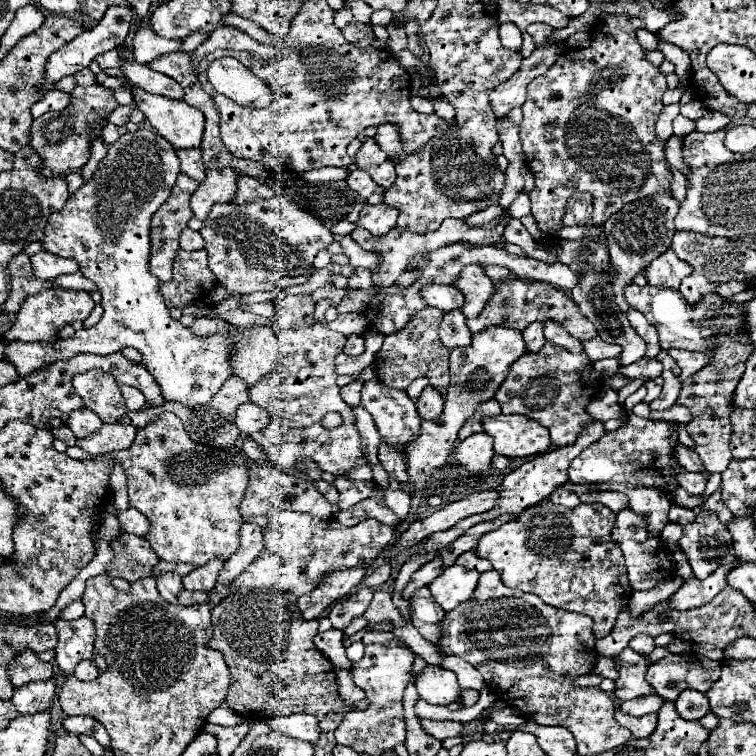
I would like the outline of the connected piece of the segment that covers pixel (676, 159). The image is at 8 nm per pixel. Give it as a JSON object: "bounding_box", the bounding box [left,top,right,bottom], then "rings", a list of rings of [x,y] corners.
{"bounding_box":[666,136,690,174],"rings":[[[672,136],[670,140],[668,140],[668,144],[666,144],[666,160],[668,160],[668,164],[672,164],[674,168],[678,168],[682,174],[690,174],[690,168],[686,168],[686,164],[682,162],[682,138],[678,138],[678,136]]]}

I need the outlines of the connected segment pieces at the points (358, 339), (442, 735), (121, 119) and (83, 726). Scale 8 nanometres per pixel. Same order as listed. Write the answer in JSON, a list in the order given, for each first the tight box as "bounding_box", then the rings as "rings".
[{"bounding_box":[344,336,366,356],"rings":[[[348,336],[348,342],[344,346],[344,354],[348,356],[360,356],[366,350],[362,336]]]},{"bounding_box":[420,720,462,740],"rings":[[[420,720],[422,728],[426,732],[430,732],[430,736],[434,736],[436,740],[446,740],[450,736],[460,736],[462,734],[462,724],[460,722],[434,722],[434,720]]]},{"bounding_box":[108,104,134,126],"rings":[[[130,104],[130,106],[118,106],[118,108],[116,108],[116,110],[110,114],[108,122],[116,124],[116,126],[124,126],[124,124],[130,120],[132,110],[134,110],[134,106],[132,106],[132,104]]]},{"bounding_box":[62,716,110,748],"rings":[[[68,716],[68,718],[64,718],[62,726],[64,726],[68,732],[72,732],[72,734],[92,736],[92,738],[96,738],[104,748],[110,748],[110,736],[108,736],[106,728],[104,728],[98,720],[94,720],[94,718],[88,718],[88,716],[72,716],[72,718],[70,718],[70,716]]]}]

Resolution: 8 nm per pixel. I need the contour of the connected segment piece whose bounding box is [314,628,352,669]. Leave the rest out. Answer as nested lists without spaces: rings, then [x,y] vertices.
[[[326,630],[326,632],[318,632],[314,636],[314,644],[316,648],[332,660],[332,664],[338,668],[351,669],[352,662],[346,656],[346,648],[342,646],[342,632],[340,630]]]

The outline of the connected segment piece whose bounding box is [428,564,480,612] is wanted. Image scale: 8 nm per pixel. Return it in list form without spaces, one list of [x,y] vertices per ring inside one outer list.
[[[452,564],[450,568],[446,568],[442,572],[442,576],[438,576],[428,588],[432,592],[432,596],[436,598],[436,602],[446,610],[454,610],[458,604],[470,600],[470,596],[474,594],[476,582],[478,582],[478,572],[462,568]]]

